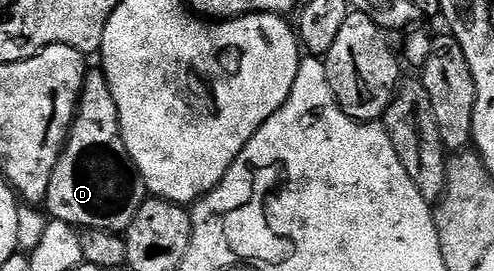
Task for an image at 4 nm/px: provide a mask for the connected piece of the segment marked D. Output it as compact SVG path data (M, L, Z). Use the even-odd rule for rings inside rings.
M88 69L87 77L83 80L83 91L79 93L75 121L71 124L67 141L63 144L63 150L53 168L53 176L49 180L46 213L52 219L68 222L76 228L126 232L129 224L133 224L133 216L137 216L137 208L141 208L141 204L146 202L148 197L148 188L143 183L139 169L132 164L119 133L117 104L113 100L113 92L109 88L107 77L103 75L102 69Z

